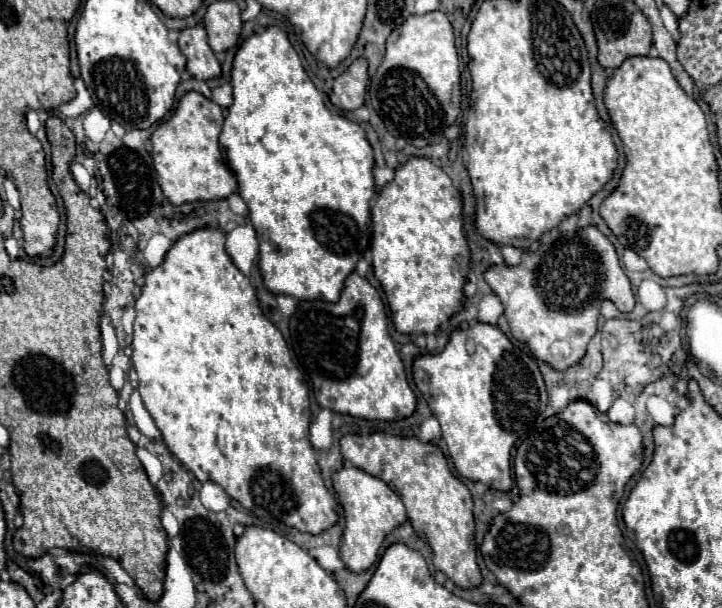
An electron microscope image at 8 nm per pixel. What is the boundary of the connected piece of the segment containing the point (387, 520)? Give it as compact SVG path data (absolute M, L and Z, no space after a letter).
M343 466L341 470L337 470L331 476L331 480L333 480L333 488L339 496L339 502L345 510L345 530L341 536L339 556L349 570L363 572L375 564L385 536L395 526L399 526L401 522L407 520L405 506L403 506L401 498L381 478L375 478L355 466Z

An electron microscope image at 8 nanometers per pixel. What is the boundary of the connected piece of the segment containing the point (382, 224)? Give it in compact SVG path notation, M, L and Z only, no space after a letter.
M411 156L395 170L395 180L385 184L379 192L373 208L373 272L381 282L391 308L393 324L403 334L433 334L443 322L447 322L463 302L463 284L467 280L469 268L469 246L463 236L461 222L461 194L455 190L449 174L435 162L419 156Z

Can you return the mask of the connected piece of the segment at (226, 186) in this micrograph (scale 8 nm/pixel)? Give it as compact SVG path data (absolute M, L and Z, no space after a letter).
M187 92L175 106L175 112L151 134L151 158L157 170L157 182L171 204L221 200L237 190L237 180L219 148L221 124L223 110L215 102L199 92Z

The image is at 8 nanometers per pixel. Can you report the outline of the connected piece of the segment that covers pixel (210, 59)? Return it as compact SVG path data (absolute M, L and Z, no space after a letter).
M203 26L183 28L179 32L179 50L187 58L187 72L197 80L215 78L221 74L221 66L207 44L207 32Z

